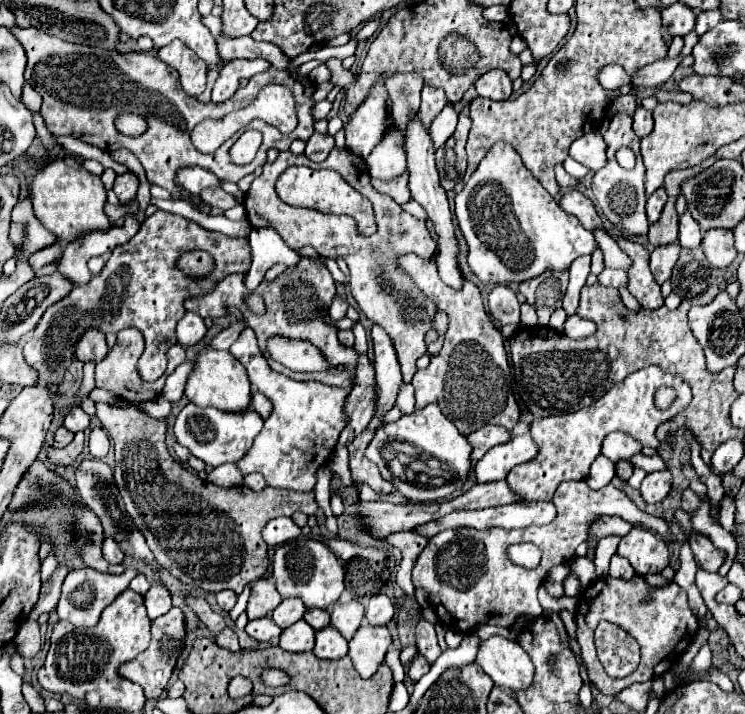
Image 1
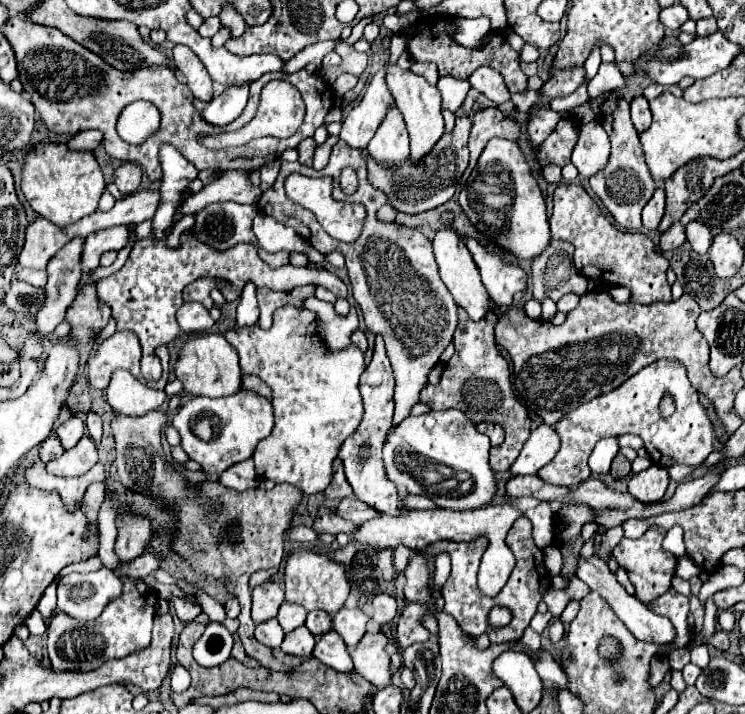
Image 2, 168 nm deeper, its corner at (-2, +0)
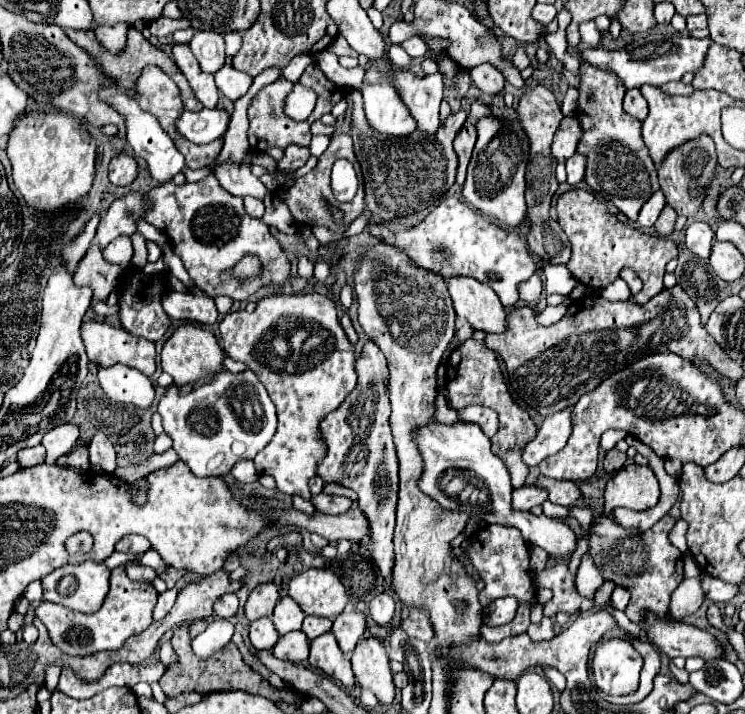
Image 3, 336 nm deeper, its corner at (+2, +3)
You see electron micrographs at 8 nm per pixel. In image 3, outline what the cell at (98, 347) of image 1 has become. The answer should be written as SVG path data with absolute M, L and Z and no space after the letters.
M93 243L79 261L73 277L77 285L91 285L95 289L93 299L107 299L111 289L121 281L123 269L105 261L101 255L101 247Z

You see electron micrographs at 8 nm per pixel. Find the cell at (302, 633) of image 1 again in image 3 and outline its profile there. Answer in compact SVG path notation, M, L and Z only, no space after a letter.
M303 631L287 633L287 635L279 637L279 641L275 643L273 655L283 661L303 663L303 661L307 661L307 655L309 655L309 641L307 641L307 637L303 637Z

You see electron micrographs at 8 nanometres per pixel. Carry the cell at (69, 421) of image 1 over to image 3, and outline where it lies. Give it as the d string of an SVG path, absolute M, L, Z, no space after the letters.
M59 425L59 427L51 429L41 439L41 445L47 449L45 463L55 465L59 457L63 457L71 451L71 447L75 445L77 439L79 439L79 429L75 425Z

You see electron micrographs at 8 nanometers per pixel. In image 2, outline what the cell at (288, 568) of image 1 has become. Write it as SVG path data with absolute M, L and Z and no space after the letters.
M297 550L289 554L285 562L285 600L293 604L301 604L305 610L323 610L329 616L337 614L343 608L343 602L349 594L349 580L345 568L333 562L327 554L317 554L309 550Z

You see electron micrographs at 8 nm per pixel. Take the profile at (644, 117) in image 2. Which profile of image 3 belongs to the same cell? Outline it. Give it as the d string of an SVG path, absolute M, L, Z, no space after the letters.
M631 89L631 91L625 93L623 109L625 109L631 117L637 117L639 121L643 121L643 119L647 117L647 101L645 101L643 95L639 93L639 89Z

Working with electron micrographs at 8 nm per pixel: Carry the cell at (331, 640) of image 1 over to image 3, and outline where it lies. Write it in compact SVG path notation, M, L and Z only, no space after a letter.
M327 633L327 635L317 637L315 641L311 641L309 665L325 671L331 677L335 677L347 689L353 689L353 685L355 685L355 675L353 675L351 663L341 653L341 649L337 647L337 641L335 641L333 633Z

